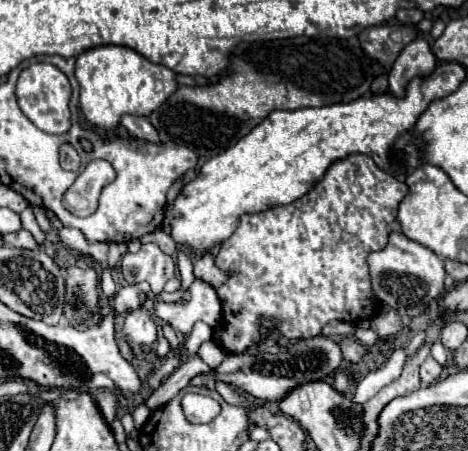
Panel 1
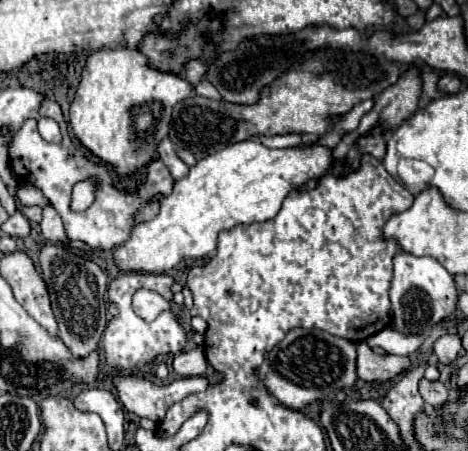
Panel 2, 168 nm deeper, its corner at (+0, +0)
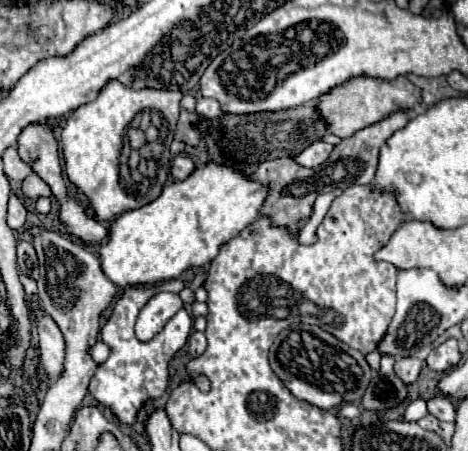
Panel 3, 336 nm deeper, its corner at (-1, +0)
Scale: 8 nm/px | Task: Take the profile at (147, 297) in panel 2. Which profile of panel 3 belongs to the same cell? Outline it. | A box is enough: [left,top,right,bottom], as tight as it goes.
[136,291,182,341]

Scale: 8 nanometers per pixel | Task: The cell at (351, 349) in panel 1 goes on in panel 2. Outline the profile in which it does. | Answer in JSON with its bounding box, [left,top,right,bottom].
[357,341,411,383]

